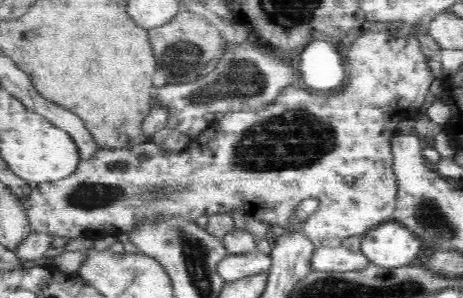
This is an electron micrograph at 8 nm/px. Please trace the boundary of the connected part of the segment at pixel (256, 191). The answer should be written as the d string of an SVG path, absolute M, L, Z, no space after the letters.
M372 27L370 33L364 33L362 37L358 37L352 43L352 47L348 49L348 63L346 66L346 79L344 81L346 85L342 87L342 91L324 97L318 91L312 91L310 93L310 91L304 91L300 87L290 85L290 87L282 89L280 97L273 103L268 103L266 109L260 109L258 111L238 110L226 113L220 121L213 122L213 128L216 131L213 141L200 145L193 139L186 149L179 152L166 152L152 141L134 145L131 149L126 149L125 147L120 149L102 149L98 147L98 151L88 161L80 160L74 173L71 173L68 177L55 182L32 185L30 195L26 198L19 199L22 206L25 207L30 230L33 233L52 236L54 239L70 238L70 240L73 240L78 237L86 237L97 240L110 236L113 240L121 234L130 233L140 223L158 221L158 219L162 219L162 216L176 216L184 221L196 221L200 216L210 217L210 215L216 215L216 213L228 215L233 209L244 213L246 217L257 218L269 226L276 225L287 230L296 221L294 215L296 215L298 205L306 198L317 198L319 202L318 210L299 228L303 231L303 235L306 235L310 239L310 242L314 244L314 247L338 247L345 244L347 239L352 236L362 237L379 224L393 220L393 214L396 210L398 180L396 180L396 174L394 174L392 169L393 155L391 152L391 139L394 134L398 133L398 123L409 118L416 119L420 107L424 104L426 95L428 95L428 89L430 89L432 81L434 81L434 76L430 68L426 65L429 60L419 50L419 43L415 37L400 37L398 39L389 31L382 31L380 27Z

